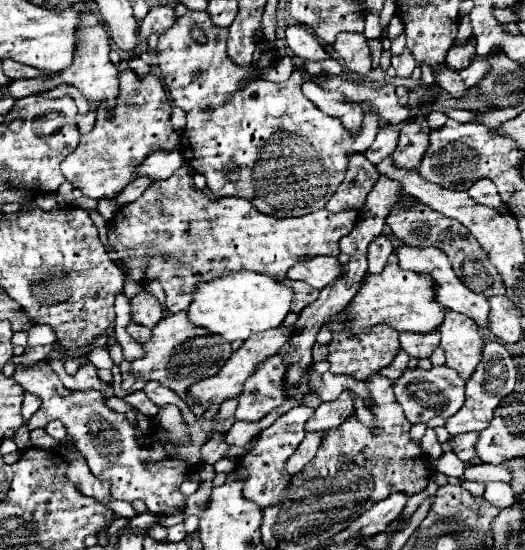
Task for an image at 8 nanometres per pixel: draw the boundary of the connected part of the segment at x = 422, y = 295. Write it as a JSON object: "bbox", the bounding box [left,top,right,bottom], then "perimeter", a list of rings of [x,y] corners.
{"bbox":[321,258,443,334],"perimeter":[[[391,258],[389,264],[379,274],[367,274],[361,282],[361,288],[357,290],[355,298],[347,304],[343,310],[347,316],[341,320],[339,316],[321,328],[329,332],[349,332],[357,334],[365,328],[373,328],[377,324],[387,324],[399,332],[431,332],[439,328],[439,322],[443,322],[443,306],[435,304],[431,282],[427,278],[419,278],[419,274],[411,274],[409,270],[401,270],[397,260]]]}

